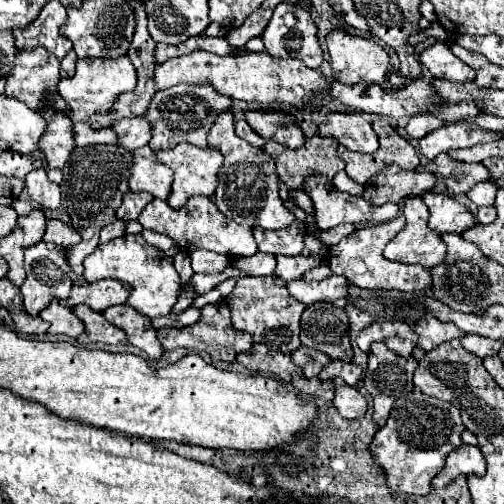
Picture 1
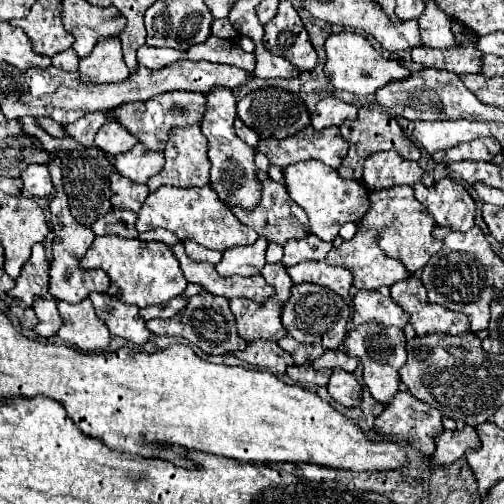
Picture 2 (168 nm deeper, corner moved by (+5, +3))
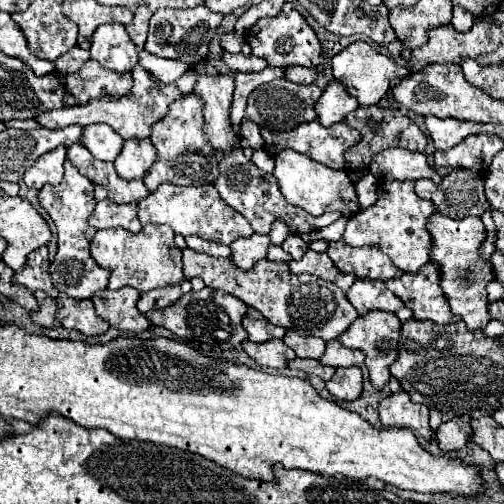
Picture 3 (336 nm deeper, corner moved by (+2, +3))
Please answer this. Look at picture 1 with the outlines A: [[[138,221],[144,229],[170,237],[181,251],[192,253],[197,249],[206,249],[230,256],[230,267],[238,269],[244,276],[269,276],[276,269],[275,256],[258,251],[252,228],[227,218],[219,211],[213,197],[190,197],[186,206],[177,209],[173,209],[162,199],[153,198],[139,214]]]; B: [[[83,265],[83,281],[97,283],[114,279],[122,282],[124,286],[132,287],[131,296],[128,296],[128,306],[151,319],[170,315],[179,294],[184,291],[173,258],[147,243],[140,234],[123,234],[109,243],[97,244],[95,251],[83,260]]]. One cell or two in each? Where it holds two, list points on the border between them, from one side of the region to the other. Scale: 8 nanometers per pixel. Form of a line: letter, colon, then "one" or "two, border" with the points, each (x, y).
A: two, border (258, 251), (251, 255), (240, 255), (230, 258)
B: one

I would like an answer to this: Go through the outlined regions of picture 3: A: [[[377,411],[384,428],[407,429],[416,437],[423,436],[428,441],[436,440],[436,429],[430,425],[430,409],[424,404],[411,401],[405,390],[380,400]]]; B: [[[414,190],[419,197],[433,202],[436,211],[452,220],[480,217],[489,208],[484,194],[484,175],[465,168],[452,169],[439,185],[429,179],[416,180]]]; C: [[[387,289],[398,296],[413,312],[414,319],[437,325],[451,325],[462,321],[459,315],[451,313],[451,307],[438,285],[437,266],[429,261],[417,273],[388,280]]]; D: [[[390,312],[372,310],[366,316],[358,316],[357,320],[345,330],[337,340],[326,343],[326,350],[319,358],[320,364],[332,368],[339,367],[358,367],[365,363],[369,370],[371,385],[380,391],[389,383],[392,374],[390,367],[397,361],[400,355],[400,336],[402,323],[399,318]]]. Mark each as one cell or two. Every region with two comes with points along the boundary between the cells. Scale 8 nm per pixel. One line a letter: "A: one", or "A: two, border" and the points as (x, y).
A: one
B: one
C: one
D: two, border (339, 339), (346, 347), (359, 349), (365, 356), (364, 362)

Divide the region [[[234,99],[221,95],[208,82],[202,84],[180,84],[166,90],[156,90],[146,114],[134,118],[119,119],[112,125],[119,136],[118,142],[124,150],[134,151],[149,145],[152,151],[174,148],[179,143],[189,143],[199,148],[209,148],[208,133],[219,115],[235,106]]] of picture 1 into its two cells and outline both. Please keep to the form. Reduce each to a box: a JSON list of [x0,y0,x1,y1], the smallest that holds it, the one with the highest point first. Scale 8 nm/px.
[[146,82,235,151],[112,114,152,152]]

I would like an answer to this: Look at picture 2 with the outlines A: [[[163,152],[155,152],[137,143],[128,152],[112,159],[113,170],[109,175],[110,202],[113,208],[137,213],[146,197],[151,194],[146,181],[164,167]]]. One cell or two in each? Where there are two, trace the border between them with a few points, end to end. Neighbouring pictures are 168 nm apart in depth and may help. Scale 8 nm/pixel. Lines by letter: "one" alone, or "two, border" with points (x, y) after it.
A: two, border (113, 170), (129, 179), (145, 184)

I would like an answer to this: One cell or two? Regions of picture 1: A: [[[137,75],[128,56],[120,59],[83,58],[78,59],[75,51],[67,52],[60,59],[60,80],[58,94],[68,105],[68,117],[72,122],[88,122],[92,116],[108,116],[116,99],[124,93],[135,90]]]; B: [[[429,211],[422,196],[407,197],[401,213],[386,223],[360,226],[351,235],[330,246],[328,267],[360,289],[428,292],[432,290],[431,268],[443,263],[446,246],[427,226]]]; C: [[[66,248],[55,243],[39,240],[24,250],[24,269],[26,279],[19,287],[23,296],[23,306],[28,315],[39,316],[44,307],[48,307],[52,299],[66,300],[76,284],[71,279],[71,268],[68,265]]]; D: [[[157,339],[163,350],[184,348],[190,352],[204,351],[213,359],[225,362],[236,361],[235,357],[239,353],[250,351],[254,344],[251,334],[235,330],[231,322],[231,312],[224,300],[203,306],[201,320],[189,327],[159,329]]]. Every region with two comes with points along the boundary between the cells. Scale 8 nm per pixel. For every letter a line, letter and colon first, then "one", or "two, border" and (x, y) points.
A: two, border (78, 59), (75, 62), (74, 72), (70, 76), (60, 78)
B: two, border (401, 212), (404, 225), (386, 243), (382, 254), (389, 260), (418, 263), (430, 270)
C: one
D: one

